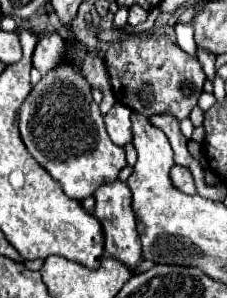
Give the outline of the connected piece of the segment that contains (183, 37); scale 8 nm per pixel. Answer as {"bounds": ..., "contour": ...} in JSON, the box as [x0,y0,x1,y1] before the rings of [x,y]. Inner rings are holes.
{"bounds":[174,23,198,57],"contour":[[[176,23],[174,29],[176,29],[178,45],[180,45],[190,57],[196,57],[198,47],[196,47],[196,43],[194,43],[194,31],[192,31],[192,27],[186,25],[186,23]]]}

